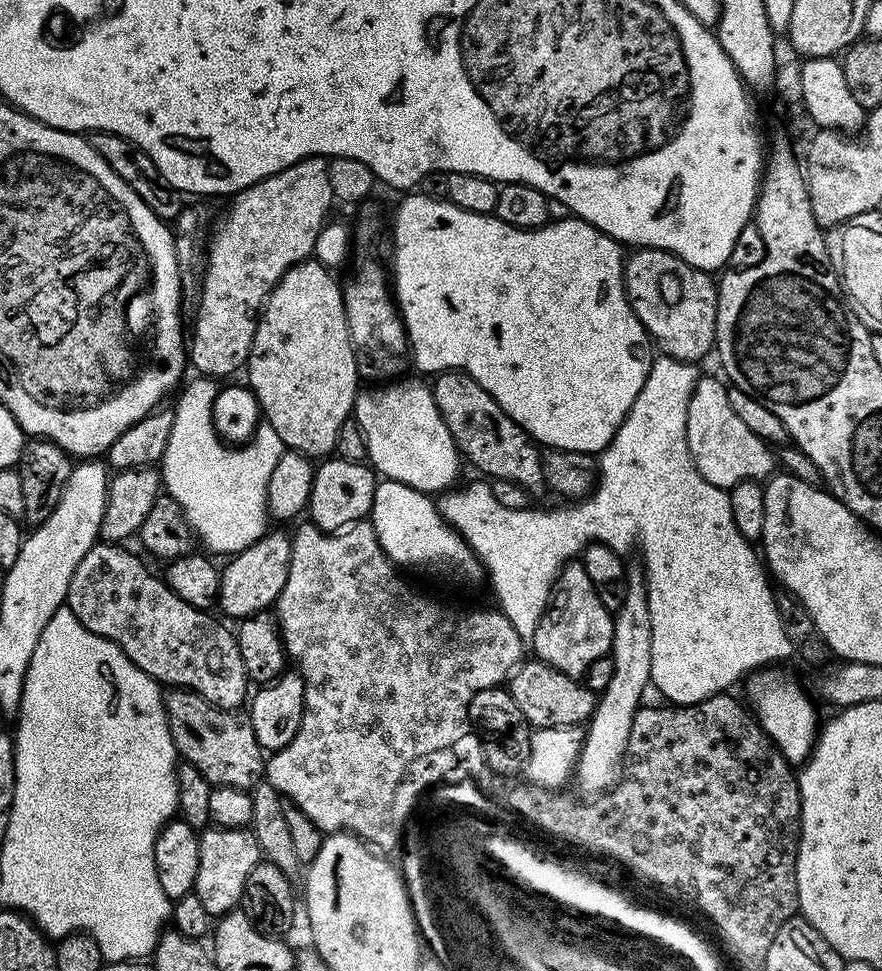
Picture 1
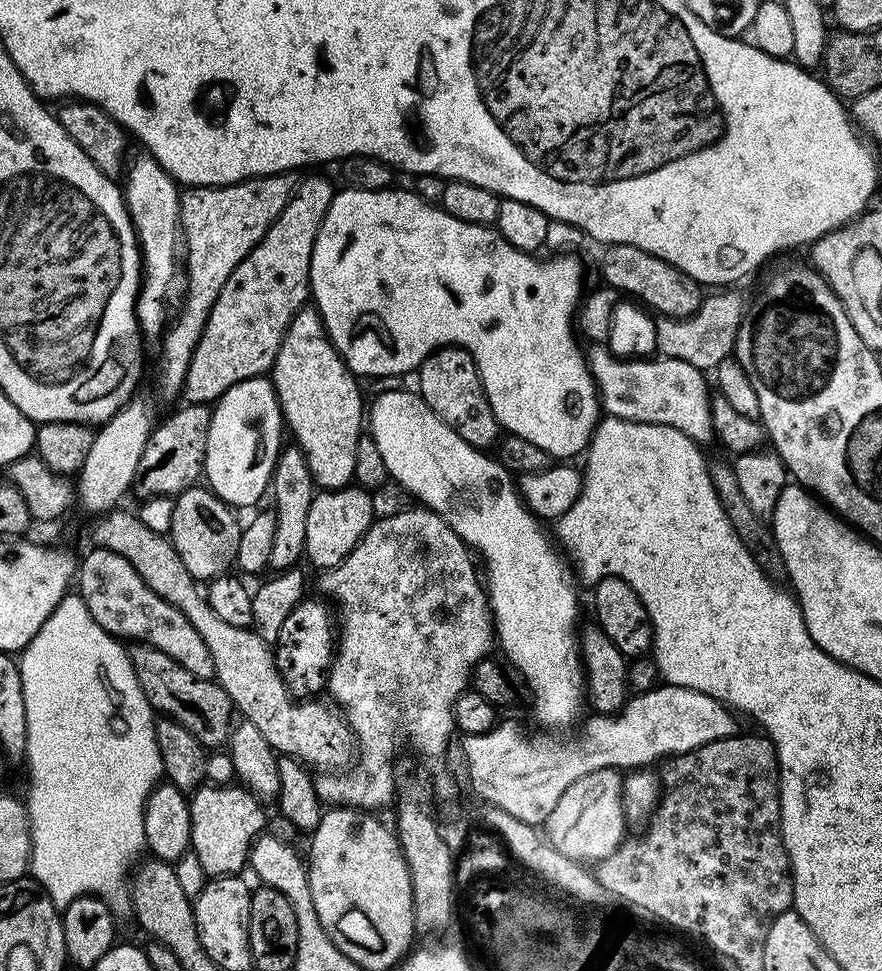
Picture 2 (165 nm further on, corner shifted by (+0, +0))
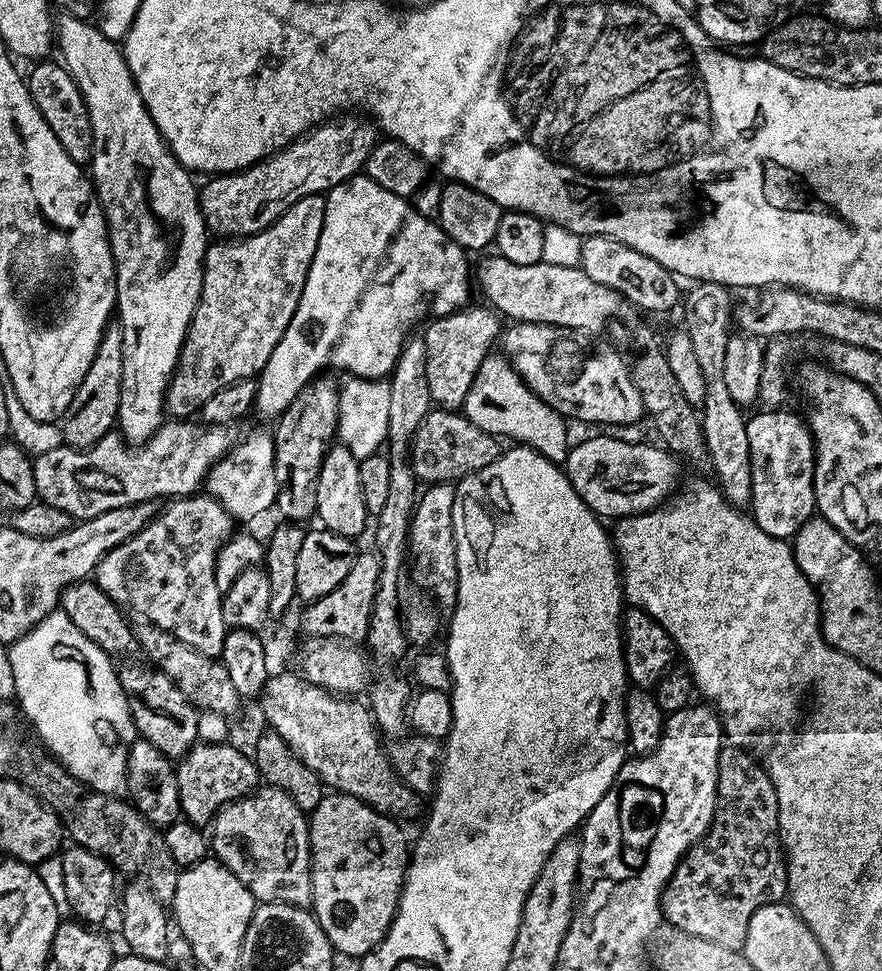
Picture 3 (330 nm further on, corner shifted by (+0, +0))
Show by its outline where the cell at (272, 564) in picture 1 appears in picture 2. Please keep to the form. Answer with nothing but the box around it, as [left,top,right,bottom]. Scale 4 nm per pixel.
[270,446,318,570]

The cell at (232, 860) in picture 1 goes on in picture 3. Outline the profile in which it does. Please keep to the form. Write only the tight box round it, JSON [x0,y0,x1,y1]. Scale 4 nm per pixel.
[175,743,261,826]

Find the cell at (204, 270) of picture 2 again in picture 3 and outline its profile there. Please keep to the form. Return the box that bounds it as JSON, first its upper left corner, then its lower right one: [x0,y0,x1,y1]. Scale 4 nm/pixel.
[198,114,378,238]

